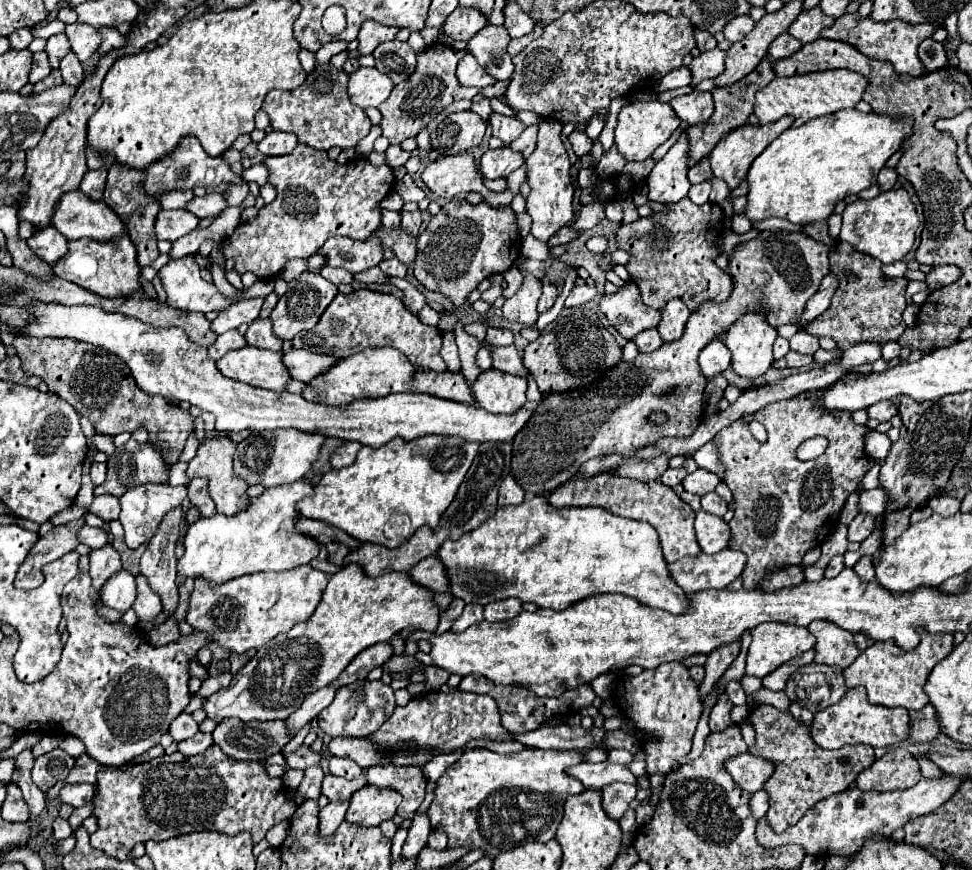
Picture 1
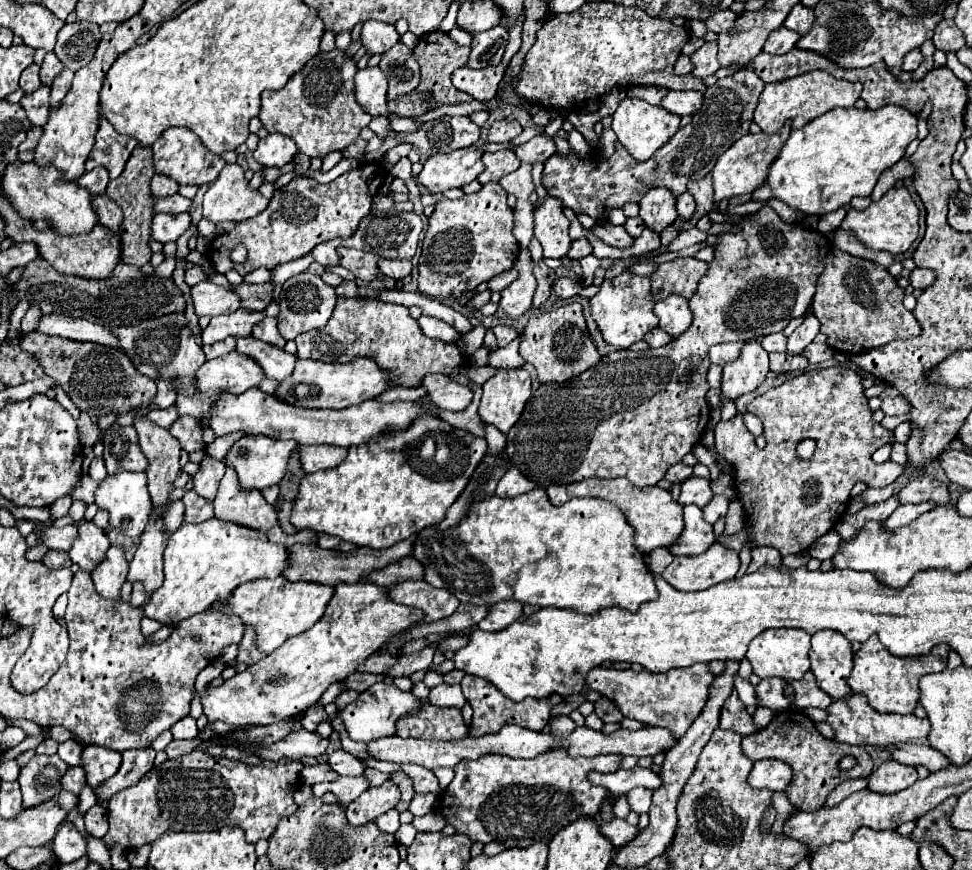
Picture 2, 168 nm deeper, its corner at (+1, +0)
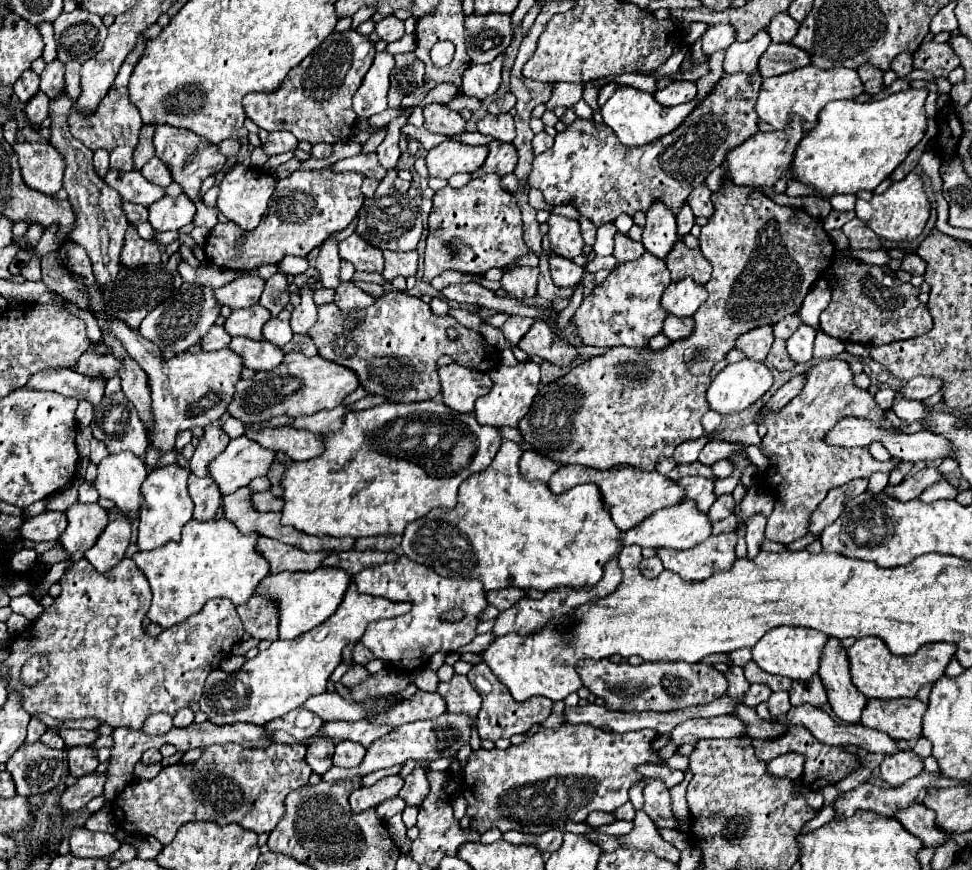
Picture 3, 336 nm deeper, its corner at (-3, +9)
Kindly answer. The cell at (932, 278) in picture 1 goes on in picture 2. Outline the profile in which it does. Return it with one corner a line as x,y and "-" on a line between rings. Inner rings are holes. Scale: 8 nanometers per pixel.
916,267
912,271
912,275
910,275
910,285
914,289
926,289
926,287
930,287
934,283
934,279
936,279
934,271
930,271
930,269
918,269

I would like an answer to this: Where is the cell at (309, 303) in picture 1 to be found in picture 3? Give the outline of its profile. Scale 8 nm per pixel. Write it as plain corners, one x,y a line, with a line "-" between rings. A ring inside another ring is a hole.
308,268
308,272
294,276
294,280
308,280
308,284
302,288
300,304
292,312
292,330
296,334
308,334
308,330
316,322
316,304
312,300
312,292
316,288
322,288
318,278
320,278
320,274
316,268

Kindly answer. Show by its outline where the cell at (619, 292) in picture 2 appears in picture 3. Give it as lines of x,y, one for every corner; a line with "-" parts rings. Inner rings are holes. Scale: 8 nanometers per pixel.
648,252
634,262
618,264
610,278
596,286
572,316
578,336
586,346
646,348
648,340
662,332
662,322
668,316
660,306
660,296
670,282
672,280
666,264

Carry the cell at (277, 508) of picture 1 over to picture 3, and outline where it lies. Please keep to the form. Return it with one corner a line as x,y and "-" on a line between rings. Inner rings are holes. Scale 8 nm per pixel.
226,518
208,522
190,520
182,528
178,542
168,542
150,552
136,552
132,560
144,572
152,588
148,620
166,630
198,614
210,598
228,598
234,606
244,604
270,568
256,552
256,540
258,534
240,534

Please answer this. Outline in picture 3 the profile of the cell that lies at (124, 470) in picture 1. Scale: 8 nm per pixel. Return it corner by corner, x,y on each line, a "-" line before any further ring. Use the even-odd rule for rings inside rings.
118,390
112,396
104,396
98,406
94,406
94,420
90,424
94,438
102,440
110,454
130,450
140,456
146,452
148,436
134,404

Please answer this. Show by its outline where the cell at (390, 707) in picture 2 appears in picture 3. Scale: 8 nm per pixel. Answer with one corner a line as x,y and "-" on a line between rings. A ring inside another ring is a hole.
416,692
410,700
402,700
396,702
394,706
390,706
390,710
378,714
378,716
370,716
368,720
372,720
374,724
388,724
388,726
402,726
414,720
428,720
428,718
438,718
442,712
446,710
446,702
438,692

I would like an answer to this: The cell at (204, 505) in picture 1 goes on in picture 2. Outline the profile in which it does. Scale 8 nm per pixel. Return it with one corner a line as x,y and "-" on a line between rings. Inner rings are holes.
204,457
204,461
200,463
200,471
194,475
192,483
194,483
194,491
204,497
206,501
214,501
216,491
218,491
218,483
224,475
224,463
216,461
212,457

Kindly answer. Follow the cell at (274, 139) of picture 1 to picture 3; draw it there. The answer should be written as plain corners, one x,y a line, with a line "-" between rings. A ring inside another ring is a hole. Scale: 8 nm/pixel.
270,132
268,142
264,144
264,152
268,156
274,156
274,154
288,152
288,150
296,150
296,144
298,140
290,132

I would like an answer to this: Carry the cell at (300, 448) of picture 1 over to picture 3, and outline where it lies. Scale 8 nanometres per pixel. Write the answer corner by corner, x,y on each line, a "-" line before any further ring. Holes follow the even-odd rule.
246,436
230,440
226,450
210,462
210,478
216,482
222,496
234,494
236,488
248,486
256,476
264,476
274,460
272,450
264,450
260,444

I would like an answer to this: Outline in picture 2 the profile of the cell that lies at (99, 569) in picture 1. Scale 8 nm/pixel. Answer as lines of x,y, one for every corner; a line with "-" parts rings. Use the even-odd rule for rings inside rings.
92,521
84,523
78,527
80,539
72,545
70,549
70,559
80,567
80,569
94,569
98,563
102,563
106,551
110,549
110,541
106,533
96,527

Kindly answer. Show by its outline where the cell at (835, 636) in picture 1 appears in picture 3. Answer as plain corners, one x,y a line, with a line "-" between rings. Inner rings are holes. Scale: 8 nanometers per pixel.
830,638
822,654
818,676
822,678
828,694
828,704
832,706
834,714
842,722
858,724
868,698
864,694
858,694
858,688
850,680
848,666
848,656
846,650
840,648
840,640

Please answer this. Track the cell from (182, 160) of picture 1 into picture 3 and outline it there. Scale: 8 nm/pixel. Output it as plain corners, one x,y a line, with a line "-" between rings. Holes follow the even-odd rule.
156,126
156,134
154,134
154,146
156,146
156,156
168,166
172,180
178,182
184,190
184,194
196,202
196,214
194,214
194,226
204,226
208,230
212,230
212,226
218,222
218,208
208,208
202,198
200,198
200,186
204,182
204,178
208,178
214,172
220,172
226,156
220,154
218,146
212,144
210,140
190,132
190,130
182,130
182,128
174,128
174,126

